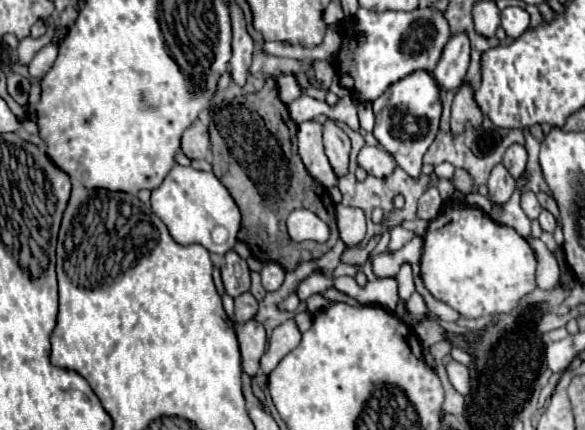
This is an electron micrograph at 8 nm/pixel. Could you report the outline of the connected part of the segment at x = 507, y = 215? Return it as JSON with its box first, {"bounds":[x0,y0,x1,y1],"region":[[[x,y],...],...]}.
{"bounds":[491,178,531,238],"region":[[[519,178],[517,180],[517,190],[511,194],[511,198],[505,204],[495,204],[491,202],[491,216],[499,220],[501,224],[507,224],[515,228],[523,238],[531,238],[531,220],[525,216],[525,212],[519,206],[519,186],[523,186],[527,180]]]}

